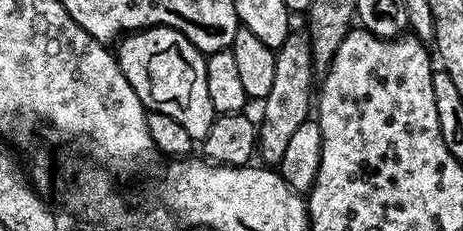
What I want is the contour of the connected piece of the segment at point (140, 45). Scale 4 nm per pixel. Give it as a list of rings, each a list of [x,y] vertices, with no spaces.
[[[147,26],[145,30],[129,32],[119,39],[118,61],[126,80],[130,80],[130,88],[138,96],[138,100],[144,105],[145,111],[157,110],[173,120],[178,120],[186,132],[194,140],[202,140],[206,132],[210,132],[210,124],[216,118],[217,112],[214,104],[210,104],[210,92],[206,89],[206,58],[200,53],[200,49],[182,32],[178,32],[169,26]]]

